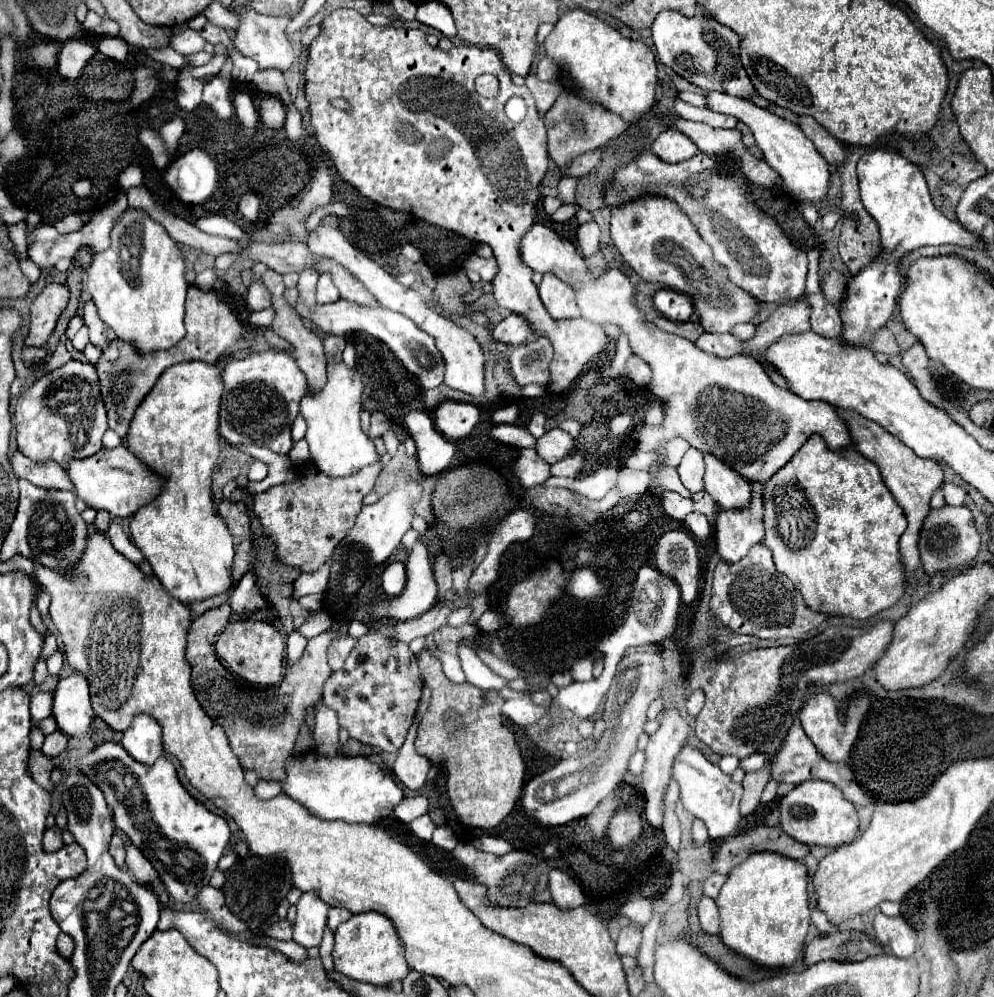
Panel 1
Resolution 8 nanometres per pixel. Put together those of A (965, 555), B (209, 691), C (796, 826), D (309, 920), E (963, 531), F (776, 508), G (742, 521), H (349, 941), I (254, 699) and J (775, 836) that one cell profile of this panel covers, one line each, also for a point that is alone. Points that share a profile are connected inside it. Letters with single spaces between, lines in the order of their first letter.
A E
B I
C
D
F
G
H
J

